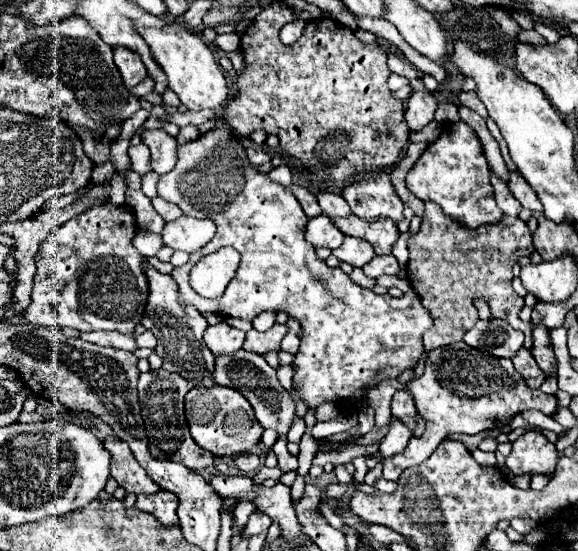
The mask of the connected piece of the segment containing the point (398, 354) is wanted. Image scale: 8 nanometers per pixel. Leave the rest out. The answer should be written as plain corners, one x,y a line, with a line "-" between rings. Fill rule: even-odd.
214,128
208,134
196,138
194,142
178,146
178,162
172,172
160,176
158,180
158,196
178,204
180,208
192,208
194,216
204,216
214,220
216,236
202,250
190,254
188,264
174,268
172,278
178,284
178,302
186,306
194,306
198,312
214,312
222,316
232,316
240,320
252,322
260,312
284,312
288,318
294,318
302,326
302,340
294,362
292,390
298,398
302,398
308,408
318,408
324,402
334,402
342,406
342,400
354,400
358,390
366,394
376,388
386,378
398,378
402,372
412,370
418,364
422,348
422,334
434,326
430,310
424,308
418,294
414,290
406,292
402,298
394,298
390,294
374,294
350,280
350,276
342,268
330,268
324,260
316,256
314,246
304,238
306,234
306,214
302,212
300,202
294,194
276,182
270,182
266,174
260,174
254,164
246,160
244,146
234,138
234,134
226,128
-
206,208
222,208
220,212
208,214
-
222,246
232,246
242,254
236,276
226,286
226,292
220,298
208,300
194,292
188,282
190,268
206,254
216,252

